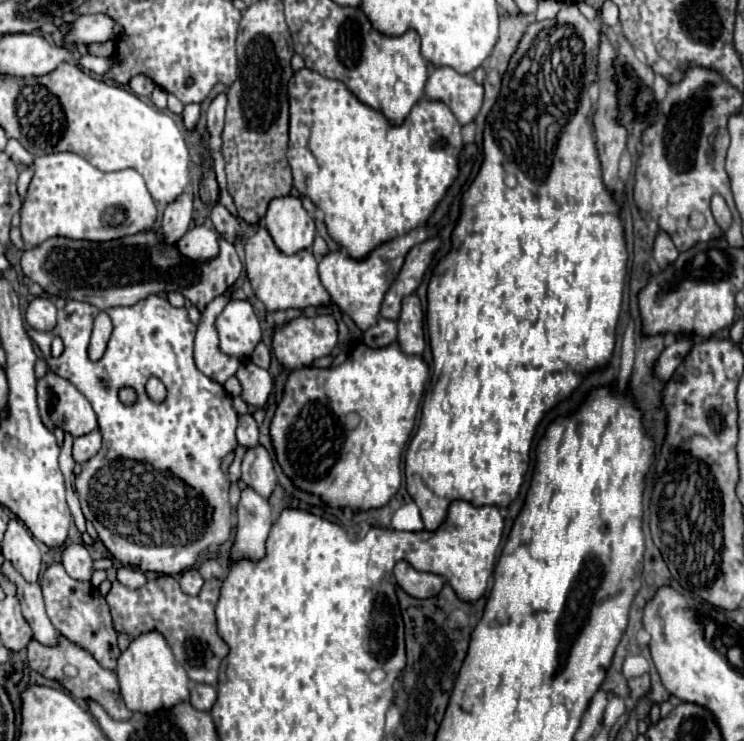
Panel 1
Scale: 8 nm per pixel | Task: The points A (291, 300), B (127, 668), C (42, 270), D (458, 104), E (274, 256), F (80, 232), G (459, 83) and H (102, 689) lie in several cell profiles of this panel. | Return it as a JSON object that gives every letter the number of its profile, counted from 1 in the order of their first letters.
{"A":1,"B":2,"C":3,"D":4,"E":1,"F":5,"G":4,"H":6}

